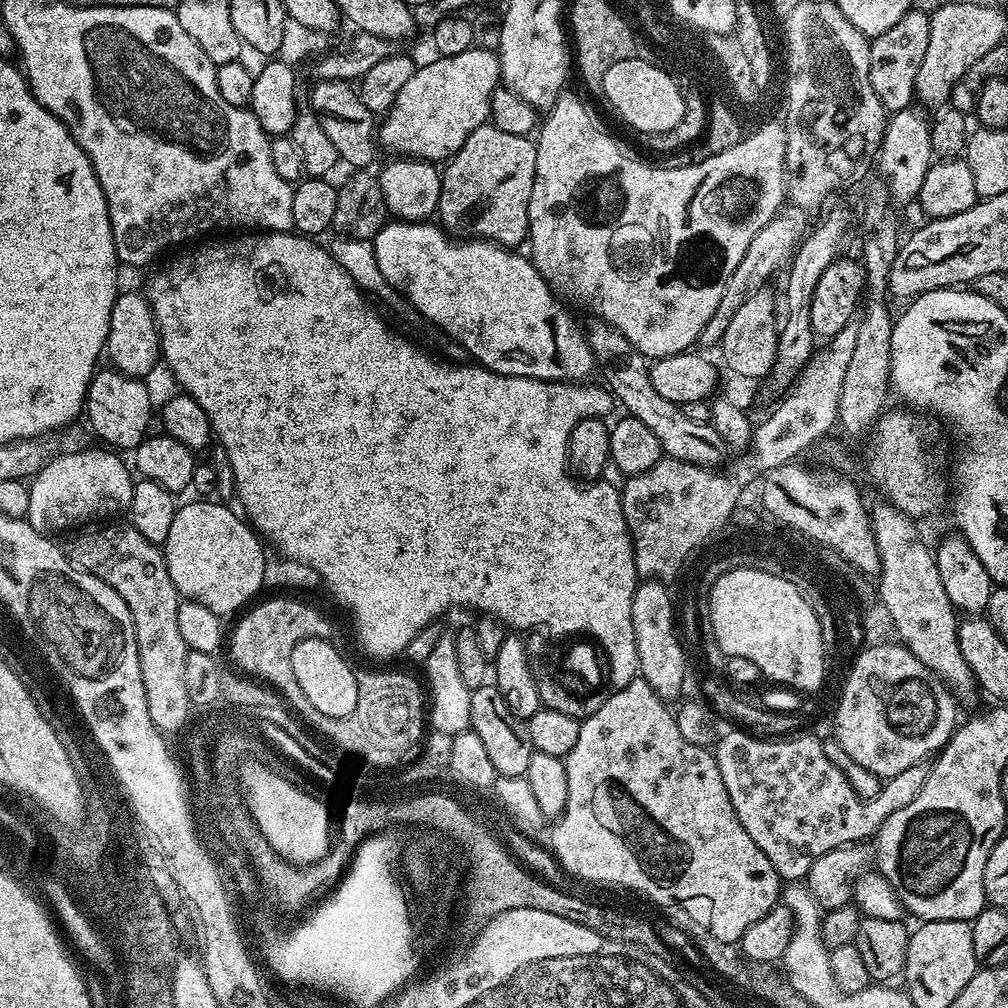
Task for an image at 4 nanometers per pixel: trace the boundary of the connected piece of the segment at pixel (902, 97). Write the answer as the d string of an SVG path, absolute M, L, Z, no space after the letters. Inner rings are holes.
M919 10L907 12L886 30L886 34L871 41L870 86L874 86L874 94L878 94L885 113L913 107L918 66L922 66L922 58L926 55L926 42L930 42L930 16L927 11Z

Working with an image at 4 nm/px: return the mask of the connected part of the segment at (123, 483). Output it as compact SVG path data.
M103 451L68 452L65 456L53 456L39 474L31 477L30 510L26 523L34 526L34 530L51 534L64 532L75 524L91 525L119 517L116 516L119 512L127 513L132 501L133 469L129 465L128 469L113 451Z

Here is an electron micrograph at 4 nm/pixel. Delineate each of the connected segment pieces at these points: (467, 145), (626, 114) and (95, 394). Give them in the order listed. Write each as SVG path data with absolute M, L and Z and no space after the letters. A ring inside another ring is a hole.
M491 122L483 124L474 130L474 134L470 134L470 138L466 138L466 142L462 142L455 156L447 161L446 167L440 177L442 194L438 220L449 233L460 238L490 240L511 249L527 241L530 194L534 190L536 177L536 146L529 137L506 134L506 130L498 130L498 126Z
M633 58L614 62L602 78L599 87L604 91L608 104L633 128L644 134L647 128L671 128L680 119L680 92L672 86L672 80L664 71L649 62Z
M111 366L101 367L88 383L88 393L84 399L84 412L88 416L88 424L96 431L100 440L105 440L112 450L128 448L135 450L144 441L146 424L154 414L152 396L143 379L135 376L123 376Z

